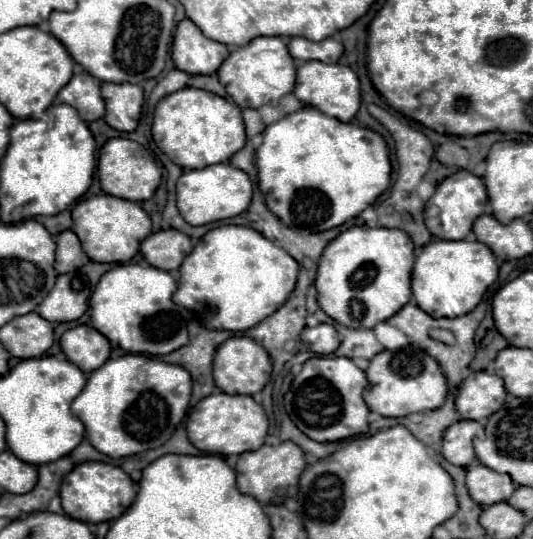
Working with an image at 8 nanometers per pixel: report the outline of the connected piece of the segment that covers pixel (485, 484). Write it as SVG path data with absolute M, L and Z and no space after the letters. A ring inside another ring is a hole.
M471 465L467 469L467 489L479 505L493 505L507 501L515 491L515 483L509 475L501 475L485 465Z

